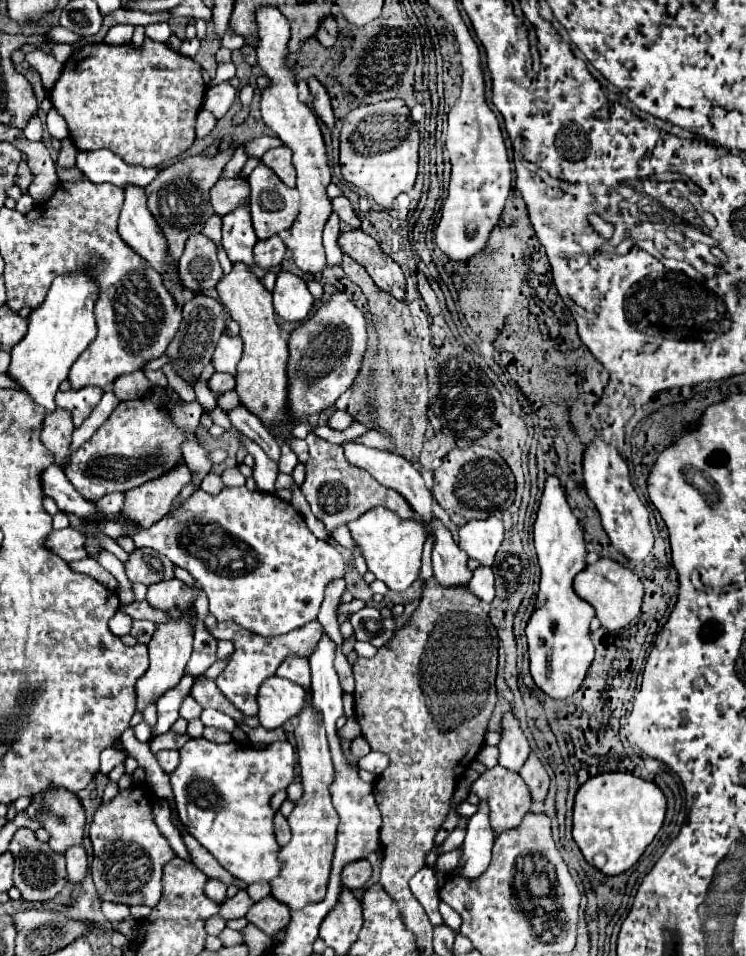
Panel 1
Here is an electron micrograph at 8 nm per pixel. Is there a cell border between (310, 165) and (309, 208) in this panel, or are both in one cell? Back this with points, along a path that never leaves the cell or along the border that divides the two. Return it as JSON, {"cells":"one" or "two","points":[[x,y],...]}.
{"cells":"one","points":[[309,196]]}

